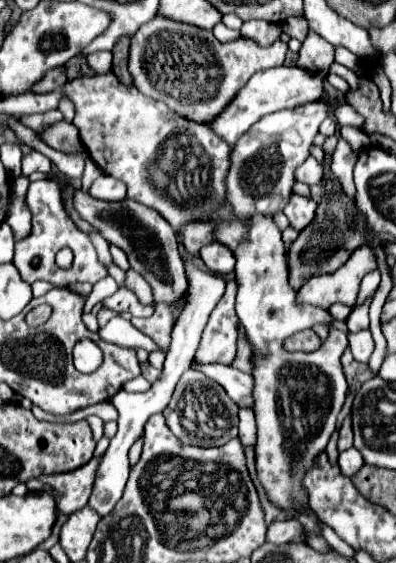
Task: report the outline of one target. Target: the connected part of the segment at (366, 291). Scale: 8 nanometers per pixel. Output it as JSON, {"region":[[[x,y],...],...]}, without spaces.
{"region":[[[374,270],[368,273],[361,282],[359,289],[359,297],[357,297],[357,303],[355,303],[355,307],[359,307],[359,305],[363,305],[365,301],[367,301],[367,297],[371,297],[373,293],[375,293],[375,289],[372,289],[372,282],[374,279],[366,279],[366,278],[374,278]]]}

